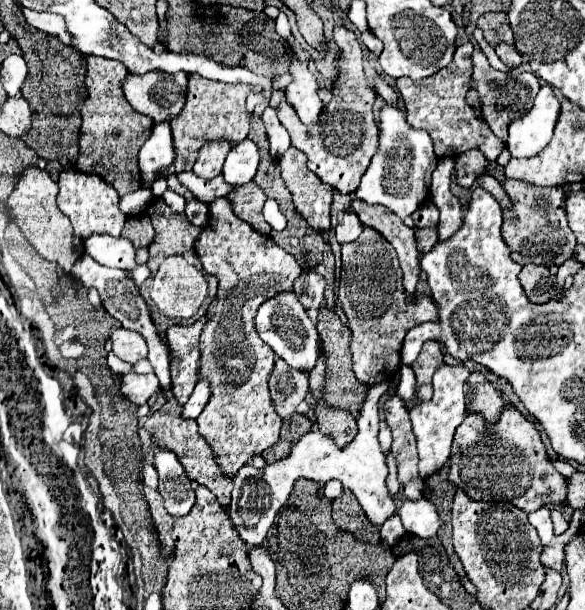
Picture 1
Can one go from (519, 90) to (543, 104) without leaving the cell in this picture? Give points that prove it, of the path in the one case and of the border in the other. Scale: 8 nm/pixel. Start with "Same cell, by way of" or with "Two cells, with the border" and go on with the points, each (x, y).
Two cells, with the border (505, 142), (508, 140), (508, 125), (530, 111), (533, 100), (536, 98), (542, 83)

